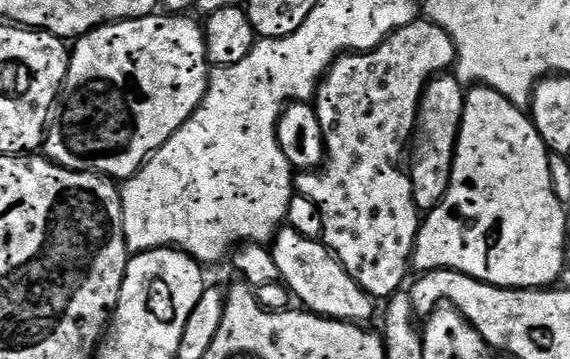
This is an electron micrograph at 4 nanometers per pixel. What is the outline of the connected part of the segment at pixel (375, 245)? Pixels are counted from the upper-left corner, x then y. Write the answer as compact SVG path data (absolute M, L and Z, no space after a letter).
M419 18L413 24L406 25L404 28L399 28L390 33L379 46L370 49L368 52L345 52L343 56L337 57L332 65L328 67L324 79L320 81L320 87L316 90L314 107L318 114L318 122L322 126L324 162L315 170L301 171L295 177L294 188L299 195L301 192L316 207L316 212L320 215L320 228L324 231L324 236L322 235L324 245L336 255L338 262L346 270L346 274L350 274L350 278L354 278L354 282L358 282L358 286L362 286L362 290L366 290L369 296L373 298L379 298L379 296L387 298L401 291L405 287L404 279L407 278L408 272L410 273L412 250L416 245L416 236L420 233L422 213L414 202L412 178L409 169L406 167L406 153L409 151L410 141L416 131L416 115L420 109L420 99L424 97L425 88L431 80L447 73L455 65L455 62L456 47L450 38L450 34L446 34L446 30L442 30L431 20Z

